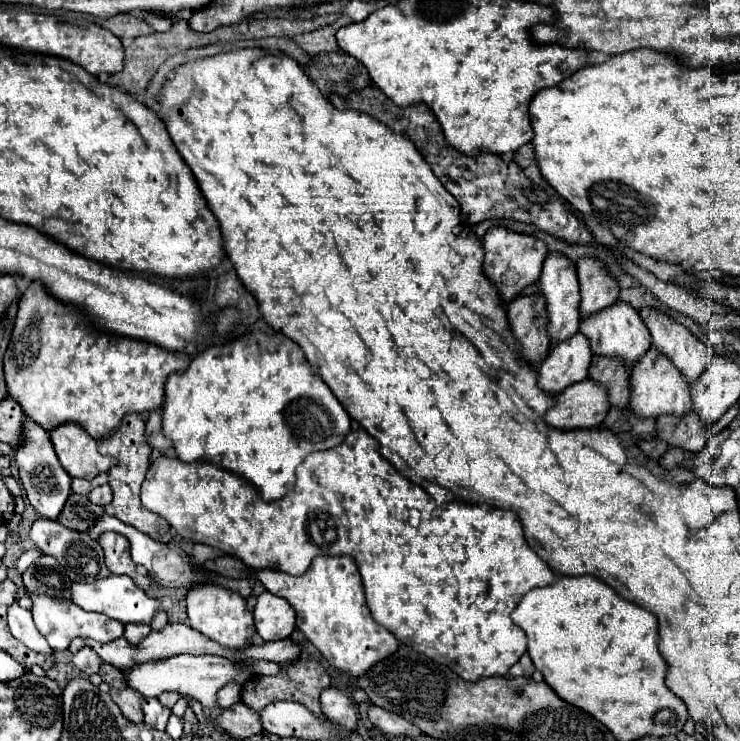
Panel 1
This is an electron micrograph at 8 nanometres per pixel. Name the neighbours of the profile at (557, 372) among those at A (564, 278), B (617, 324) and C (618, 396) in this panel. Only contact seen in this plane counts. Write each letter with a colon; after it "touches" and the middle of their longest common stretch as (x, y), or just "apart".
A: touches (565, 339)
B: touches (587, 342)
C: touches (589, 367)

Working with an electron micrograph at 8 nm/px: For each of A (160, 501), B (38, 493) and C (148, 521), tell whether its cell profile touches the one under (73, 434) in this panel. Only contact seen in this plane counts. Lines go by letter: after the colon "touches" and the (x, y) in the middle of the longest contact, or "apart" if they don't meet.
A: apart
B: touches (58, 458)
C: touches (106, 455)

